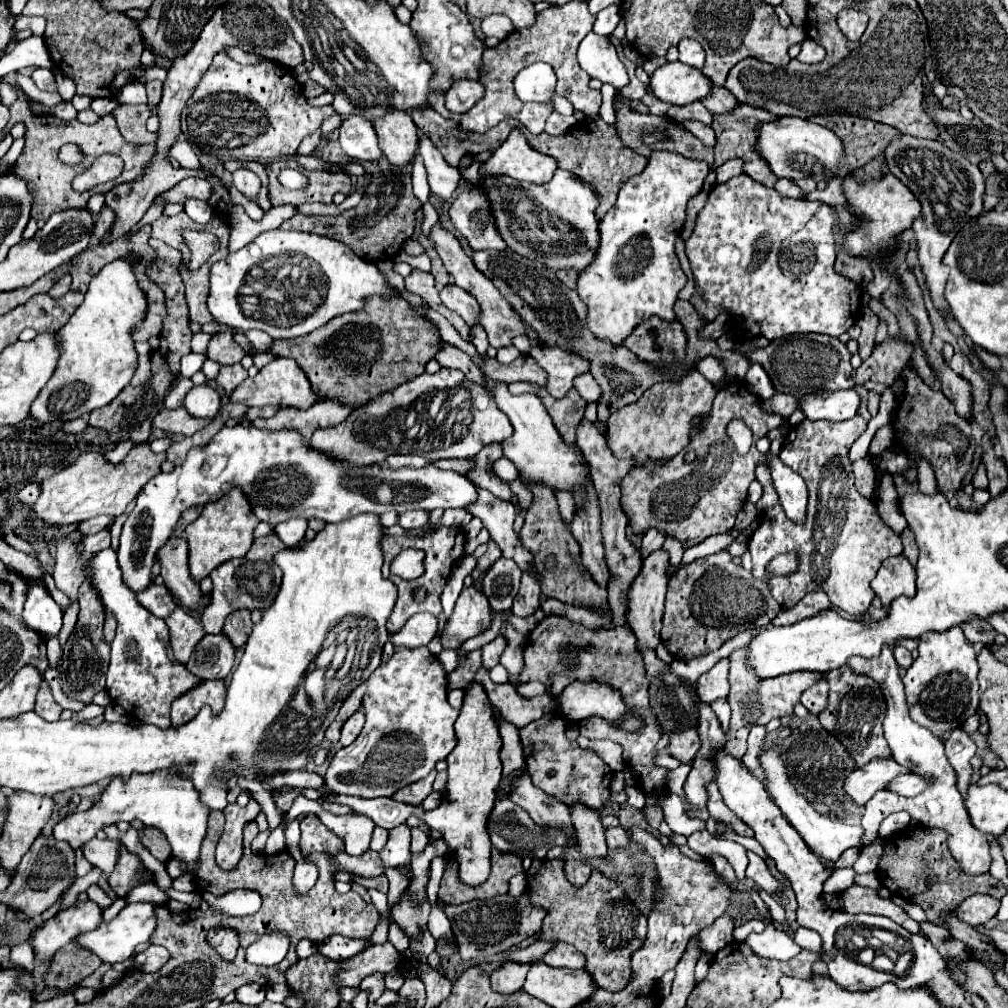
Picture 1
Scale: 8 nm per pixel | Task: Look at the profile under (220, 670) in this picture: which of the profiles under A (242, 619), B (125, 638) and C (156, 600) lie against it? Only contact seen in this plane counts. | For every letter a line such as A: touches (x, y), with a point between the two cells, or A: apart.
A: touches (229, 639)
B: touches (192, 672)
C: apart

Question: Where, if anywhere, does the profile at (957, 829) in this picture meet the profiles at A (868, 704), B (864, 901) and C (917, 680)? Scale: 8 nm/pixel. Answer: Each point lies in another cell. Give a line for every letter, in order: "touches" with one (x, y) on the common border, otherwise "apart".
A: touches (884, 699)
B: apart
C: touches (911, 717)

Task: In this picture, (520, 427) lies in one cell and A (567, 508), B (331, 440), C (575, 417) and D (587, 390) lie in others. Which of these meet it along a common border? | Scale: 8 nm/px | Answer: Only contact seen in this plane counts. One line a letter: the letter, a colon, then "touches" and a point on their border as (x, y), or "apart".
A: touches (563, 490)
B: touches (505, 414)
C: touches (545, 408)
D: apart

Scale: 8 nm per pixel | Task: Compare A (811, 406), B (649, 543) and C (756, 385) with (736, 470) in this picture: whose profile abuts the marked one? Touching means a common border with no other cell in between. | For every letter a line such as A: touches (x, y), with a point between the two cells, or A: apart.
A: apart
B: touches (658, 529)
C: touches (751, 391)

